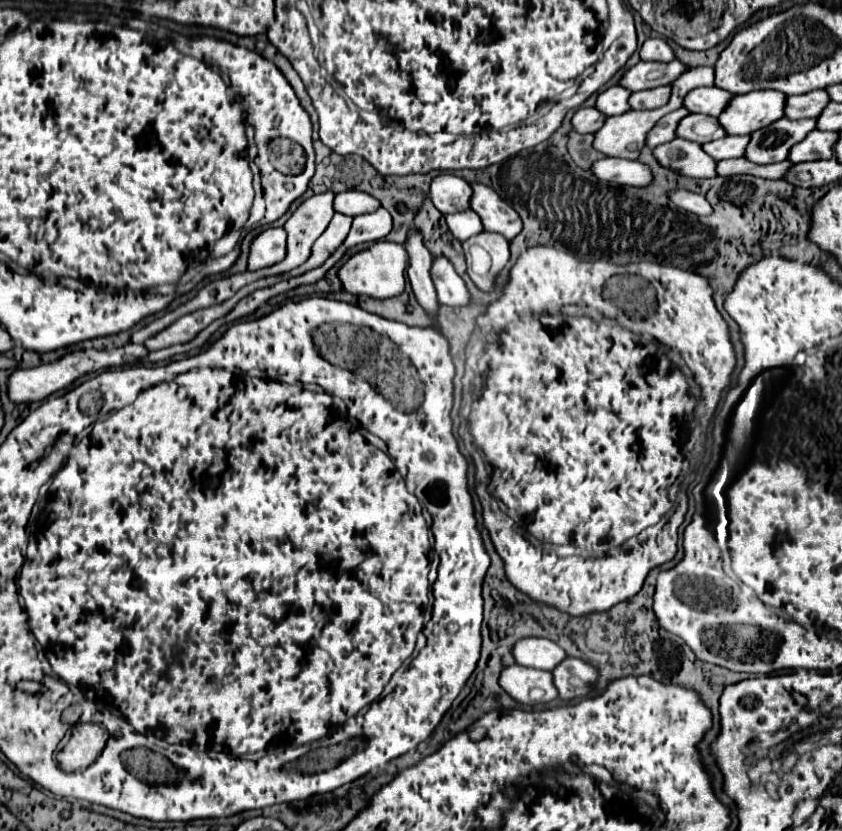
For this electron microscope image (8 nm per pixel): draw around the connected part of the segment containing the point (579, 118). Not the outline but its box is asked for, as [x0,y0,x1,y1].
[571,108,607,134]

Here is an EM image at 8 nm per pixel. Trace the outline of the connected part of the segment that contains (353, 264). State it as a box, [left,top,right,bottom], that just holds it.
[339,242,409,298]

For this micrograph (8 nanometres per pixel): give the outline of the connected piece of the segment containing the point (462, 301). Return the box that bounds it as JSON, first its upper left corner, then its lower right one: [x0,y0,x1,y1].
[433,258,471,308]

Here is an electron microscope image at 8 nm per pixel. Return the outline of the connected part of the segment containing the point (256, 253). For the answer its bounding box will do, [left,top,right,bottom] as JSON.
[249,228,287,270]

